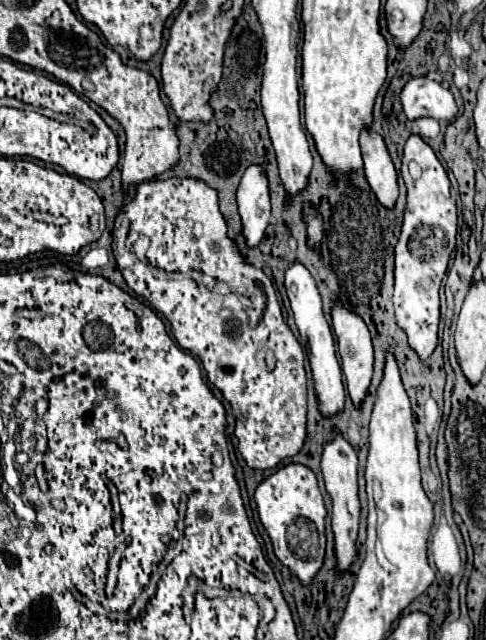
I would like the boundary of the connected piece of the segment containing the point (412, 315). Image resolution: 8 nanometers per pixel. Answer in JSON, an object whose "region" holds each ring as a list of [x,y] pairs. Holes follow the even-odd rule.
{"region":[[[410,136],[404,146],[402,156],[402,178],[408,188],[404,220],[400,226],[398,244],[394,248],[394,312],[398,326],[408,334],[408,344],[426,360],[438,344],[438,320],[440,320],[440,300],[438,290],[448,268],[450,254],[456,246],[456,204],[450,194],[450,180],[436,158],[434,150],[420,138]],[[416,160],[422,168],[422,176],[414,180],[408,174],[408,162]]]}

